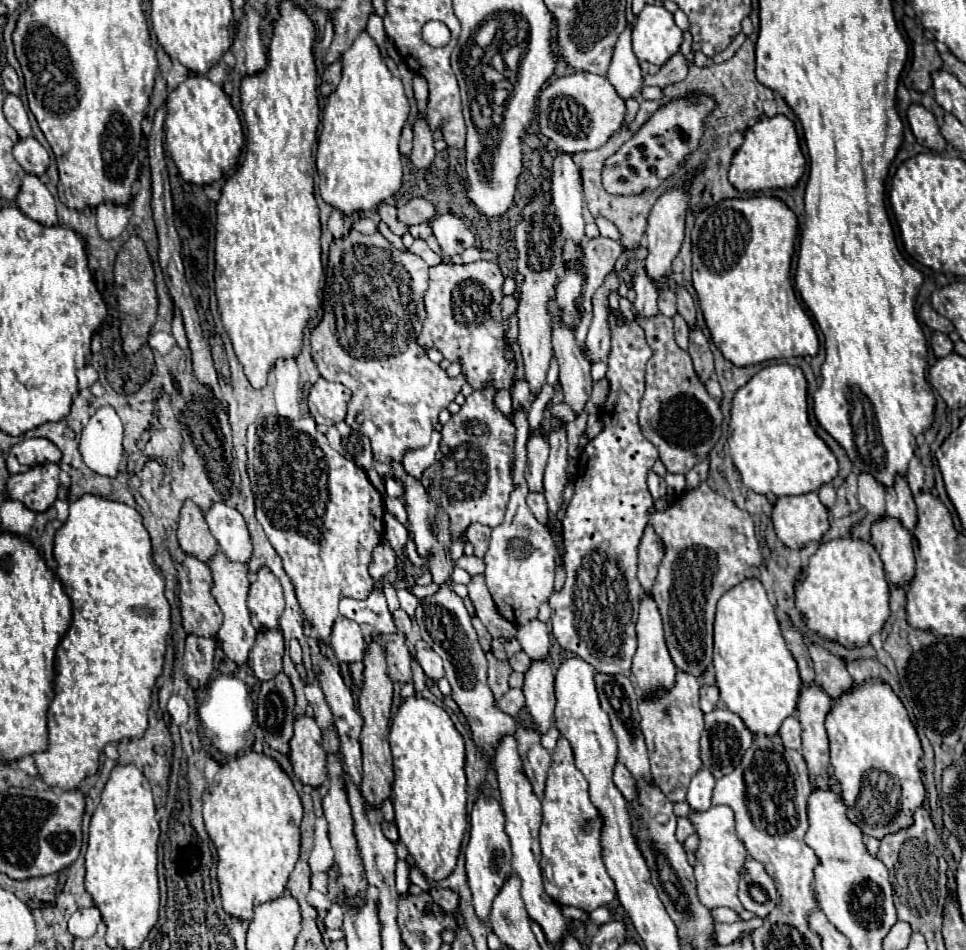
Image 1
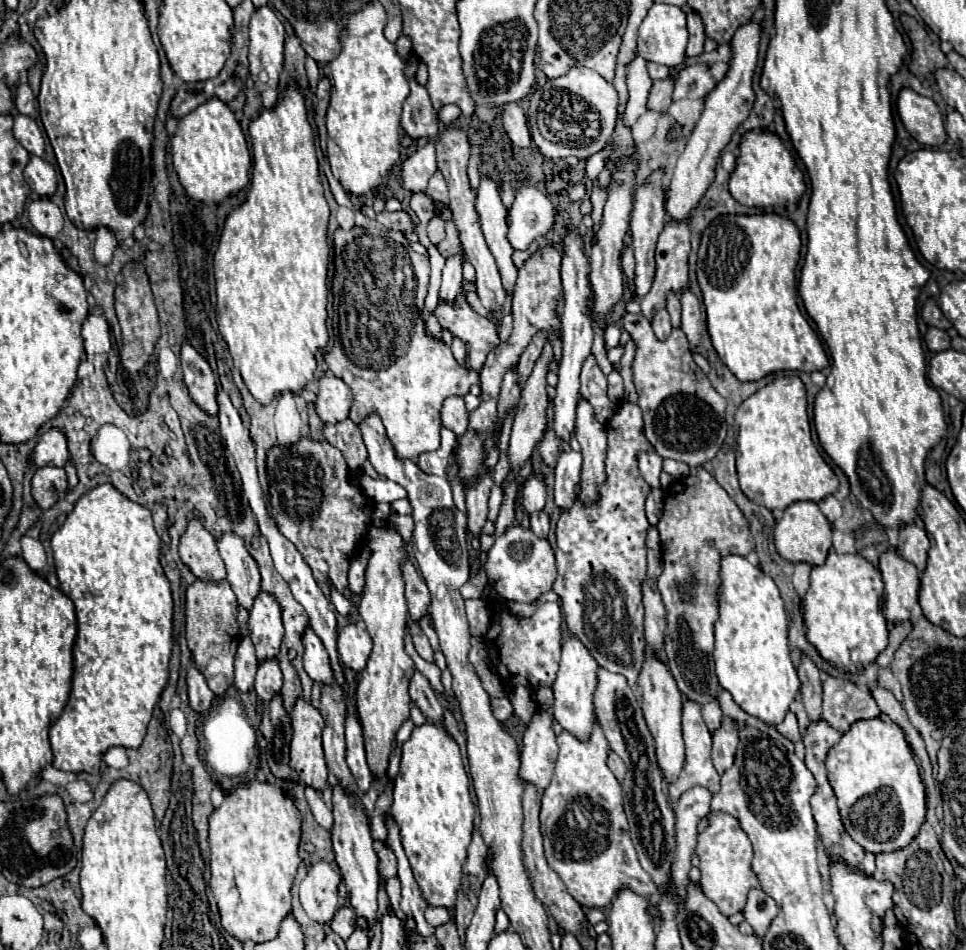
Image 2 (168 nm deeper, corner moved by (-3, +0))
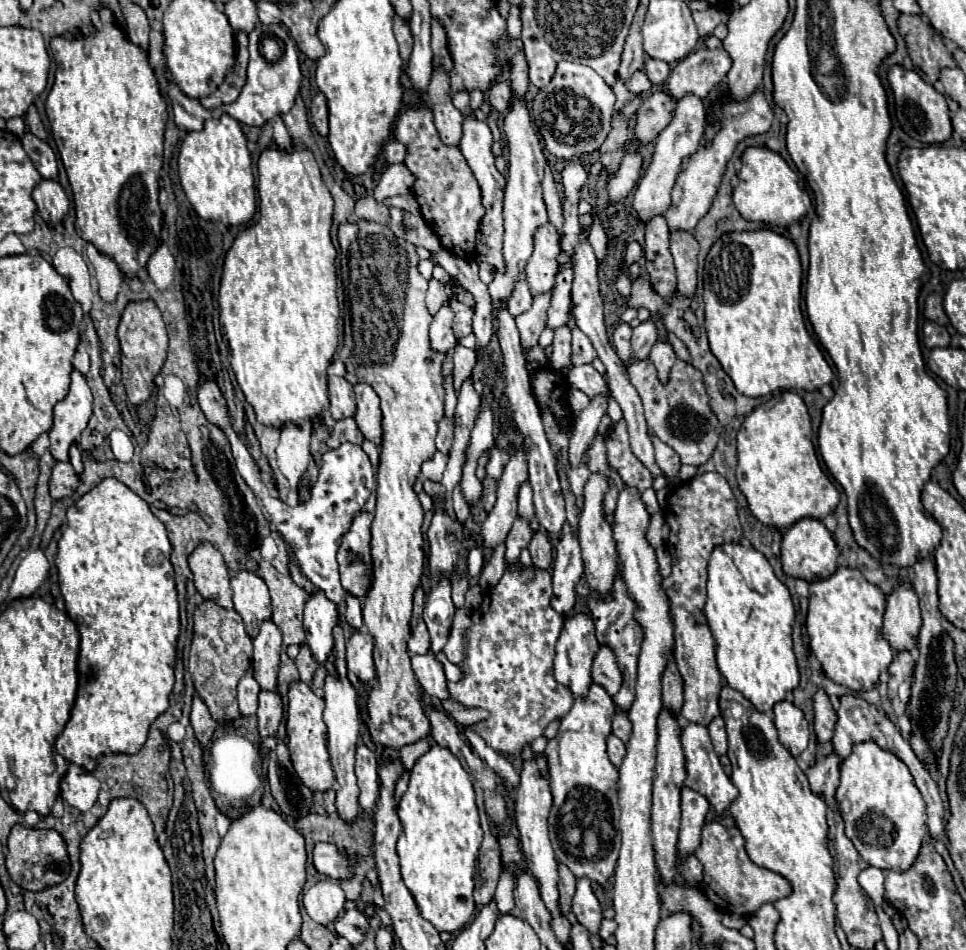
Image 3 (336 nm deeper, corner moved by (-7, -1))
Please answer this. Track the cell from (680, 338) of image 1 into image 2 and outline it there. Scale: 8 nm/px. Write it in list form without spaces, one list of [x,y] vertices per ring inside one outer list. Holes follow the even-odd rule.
[[[669,292],[667,294],[667,304],[665,304],[669,316],[671,316],[671,324],[673,328],[681,326],[681,304],[679,304],[679,296],[677,292]]]

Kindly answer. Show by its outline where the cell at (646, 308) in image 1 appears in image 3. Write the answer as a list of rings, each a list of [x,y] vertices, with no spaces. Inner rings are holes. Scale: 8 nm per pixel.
[[[687,95],[683,99],[677,101],[677,111],[671,119],[671,123],[661,131],[661,135],[655,141],[655,153],[653,153],[653,161],[649,165],[649,169],[645,171],[645,175],[641,177],[637,191],[633,195],[633,209],[637,219],[647,225],[653,217],[663,215],[669,209],[671,203],[671,191],[677,183],[677,175],[681,173],[681,165],[687,157],[691,157],[699,145],[703,143],[703,133],[705,133],[705,125],[707,125],[707,115],[705,115],[705,105],[699,97],[695,95]]]

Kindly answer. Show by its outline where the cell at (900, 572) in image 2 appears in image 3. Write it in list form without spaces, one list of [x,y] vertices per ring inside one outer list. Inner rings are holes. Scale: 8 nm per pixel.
[[[901,583],[887,595],[887,609],[883,621],[883,637],[895,651],[911,649],[921,627],[919,599],[909,583]]]

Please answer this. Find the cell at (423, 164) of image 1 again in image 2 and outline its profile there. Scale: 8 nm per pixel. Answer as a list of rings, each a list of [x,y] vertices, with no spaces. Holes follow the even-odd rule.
[[[409,78],[411,92],[407,100],[403,102],[403,116],[401,116],[401,126],[403,130],[413,138],[421,136],[435,136],[439,134],[439,118],[437,110],[433,110],[431,100],[427,90],[413,78]]]

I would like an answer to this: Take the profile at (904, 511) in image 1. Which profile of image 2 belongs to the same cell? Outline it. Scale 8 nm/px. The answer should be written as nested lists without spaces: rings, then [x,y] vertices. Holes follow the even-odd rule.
[[[907,524],[899,530],[899,554],[919,570],[919,576],[927,566],[927,550],[929,538],[923,524]]]

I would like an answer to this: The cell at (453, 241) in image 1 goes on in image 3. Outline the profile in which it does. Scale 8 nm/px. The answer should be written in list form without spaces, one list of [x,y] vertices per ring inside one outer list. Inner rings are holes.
[[[451,299],[445,301],[445,305],[439,309],[439,313],[433,317],[431,329],[429,329],[429,339],[431,347],[435,351],[449,351],[457,345],[457,337],[453,333],[453,307]]]

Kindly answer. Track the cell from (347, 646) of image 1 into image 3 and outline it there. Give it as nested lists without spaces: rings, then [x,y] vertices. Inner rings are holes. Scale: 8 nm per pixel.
[[[355,631],[347,641],[347,669],[365,683],[375,679],[373,637],[369,633]]]

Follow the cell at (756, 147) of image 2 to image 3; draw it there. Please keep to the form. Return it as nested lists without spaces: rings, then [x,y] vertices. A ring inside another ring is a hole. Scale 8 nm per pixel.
[[[747,147],[741,155],[741,163],[743,163],[743,167],[739,171],[739,183],[733,189],[733,203],[745,219],[761,221],[761,223],[767,223],[767,225],[787,227],[787,225],[791,225],[791,221],[797,221],[807,213],[807,209],[811,207],[809,193],[801,187],[799,175],[785,163],[785,159],[779,153],[775,153],[767,147]]]

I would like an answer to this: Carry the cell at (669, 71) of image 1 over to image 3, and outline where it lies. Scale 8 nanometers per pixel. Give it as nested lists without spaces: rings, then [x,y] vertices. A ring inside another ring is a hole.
[[[655,91],[651,95],[647,95],[637,111],[637,119],[635,119],[635,139],[641,145],[651,143],[653,139],[657,139],[657,135],[669,125],[669,121],[673,119],[677,101],[673,101],[673,97],[665,91]]]

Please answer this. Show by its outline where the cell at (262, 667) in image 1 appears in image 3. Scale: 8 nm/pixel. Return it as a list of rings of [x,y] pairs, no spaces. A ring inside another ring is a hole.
[[[261,691],[259,693],[259,709],[257,709],[261,737],[275,735],[277,727],[281,723],[281,717],[283,717],[281,695],[277,691]]]

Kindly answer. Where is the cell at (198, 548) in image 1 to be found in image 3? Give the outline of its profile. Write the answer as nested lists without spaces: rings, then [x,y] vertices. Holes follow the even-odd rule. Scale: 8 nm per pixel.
[[[201,541],[189,555],[189,569],[195,577],[195,587],[205,599],[213,599],[225,609],[233,607],[233,589],[229,569],[223,555],[209,543]]]

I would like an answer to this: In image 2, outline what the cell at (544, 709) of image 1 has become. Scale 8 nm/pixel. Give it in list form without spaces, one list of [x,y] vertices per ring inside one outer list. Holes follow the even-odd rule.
[[[541,708],[533,714],[533,720],[527,726],[527,732],[523,734],[519,778],[525,784],[533,784],[537,792],[543,794],[551,782],[555,760],[557,742],[551,730],[551,712]]]

